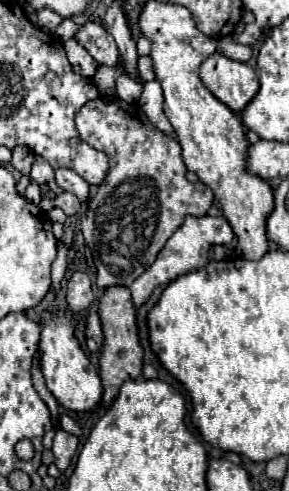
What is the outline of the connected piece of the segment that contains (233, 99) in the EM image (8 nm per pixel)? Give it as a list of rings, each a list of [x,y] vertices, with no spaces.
[[[218,52],[202,62],[200,78],[204,86],[236,114],[240,114],[260,90],[258,76],[248,64],[234,62]]]

